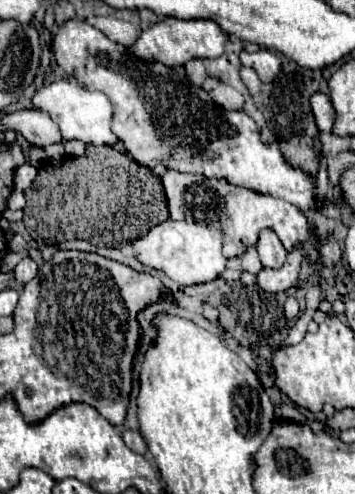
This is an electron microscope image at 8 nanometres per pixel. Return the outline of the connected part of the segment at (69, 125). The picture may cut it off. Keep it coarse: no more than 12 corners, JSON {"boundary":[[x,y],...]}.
{"boundary":[[58,80],[32,96],[62,140],[116,144],[106,94]]}

